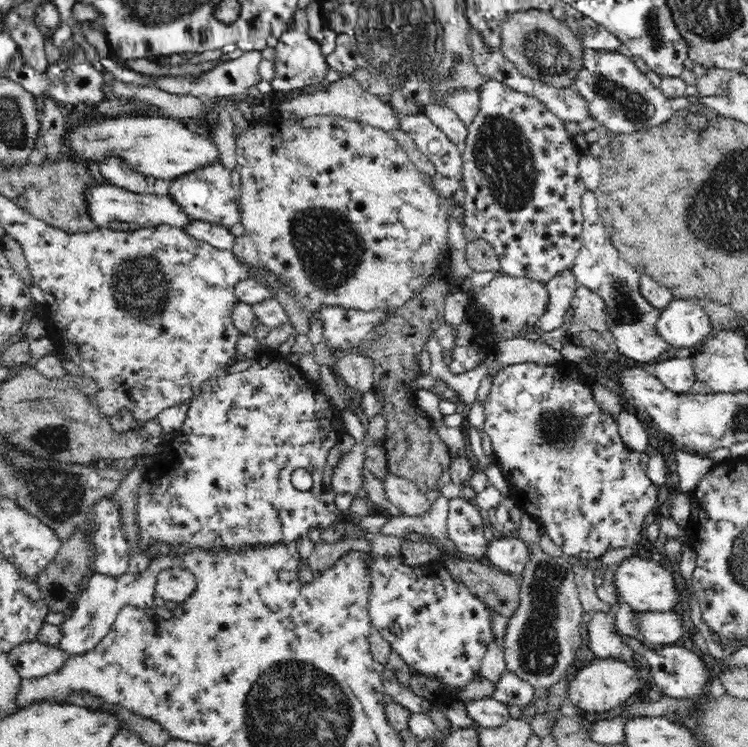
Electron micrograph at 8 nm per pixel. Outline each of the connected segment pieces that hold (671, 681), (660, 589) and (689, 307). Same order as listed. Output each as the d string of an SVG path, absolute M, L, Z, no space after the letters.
M617 628L616 634L621 638L621 642L633 652L633 655L639 654L640 659L647 661L651 666L653 678L666 697L687 696L687 698L692 698L692 696L700 696L702 694L708 678L707 672L709 667L707 660L685 647L671 645L648 646L640 637L624 634L619 628Z
M634 552L617 564L612 584L620 603L630 605L633 611L638 610L668 610L678 604L682 596L677 593L672 574L664 569L658 561L652 559L651 552L647 557Z
M695 297L673 298L663 309L657 329L670 344L686 347L686 351L698 342L704 343L716 331L710 313Z

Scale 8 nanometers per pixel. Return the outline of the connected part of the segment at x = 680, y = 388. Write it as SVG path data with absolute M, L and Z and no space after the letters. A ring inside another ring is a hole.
M686 354L672 355L671 359L658 361L654 366L655 378L668 390L675 394L687 394L697 381L694 366Z

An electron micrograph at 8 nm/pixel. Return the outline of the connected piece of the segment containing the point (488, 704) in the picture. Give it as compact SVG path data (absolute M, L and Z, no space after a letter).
M494 698L466 701L464 713L474 721L474 726L478 729L498 729L508 721L506 705Z

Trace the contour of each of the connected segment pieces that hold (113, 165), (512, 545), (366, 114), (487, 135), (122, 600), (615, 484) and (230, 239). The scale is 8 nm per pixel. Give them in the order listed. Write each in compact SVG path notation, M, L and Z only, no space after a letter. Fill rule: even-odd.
M108 160L106 164L99 166L102 176L110 184L124 190L136 193L137 195L154 195L148 188L146 177L130 170L126 164L121 164L118 160Z
M494 535L492 540L486 540L486 548L482 552L481 560L509 574L518 575L524 568L526 558L528 558L528 549L525 539Z
M344 73L336 82L330 82L326 88L316 90L306 96L298 96L289 101L281 102L270 107L276 110L280 116L288 120L300 120L309 116L332 116L358 121L385 131L396 129L396 117L392 115L392 109L372 93L366 92L359 82L350 74Z
M494 77L485 78L484 83L475 89L478 93L478 112L474 116L474 120L470 126L467 126L466 150L464 154L463 164L463 185L466 189L464 200L465 206L465 224L468 228L474 230L478 239L486 240L492 245L498 264L502 268L501 272L511 277L526 277L540 284L548 284L555 276L572 272L579 248L582 246L582 231L584 215L581 209L581 200L586 194L586 187L583 183L581 172L579 171L579 162L583 154L578 154L576 146L574 146L573 135L566 130L566 124L561 118L558 118L545 102L538 97L532 96L529 92L520 92L516 88L512 88L509 84L496 80Z
M162 555L150 560L151 565L149 569L143 573L126 573L124 576L118 578L108 577L94 573L87 585L77 598L74 605L73 613L71 613L67 620L63 620L58 624L58 631L60 631L59 642L54 647L62 650L68 656L82 654L86 650L94 648L100 643L102 638L105 638L110 630L110 624L114 624L118 612L122 606L126 604L138 605L140 608L150 607L156 609L155 584L156 578L161 577L161 573L165 568L180 567L180 562L176 561L176 557Z
M563 361L556 366L539 366L534 363L519 363L508 365L503 371L499 371L494 377L494 386L488 396L488 400L483 402L486 421L485 432L490 436L493 444L493 454L495 463L503 472L509 486L511 487L510 499L514 501L521 510L532 514L537 519L535 526L544 526L552 542L560 546L567 556L578 557L580 559L597 559L600 554L604 554L610 548L620 548L625 545L635 545L639 542L641 530L644 526L644 518L649 515L650 509L655 506L659 498L659 488L650 483L646 476L649 458L646 453L632 452L626 448L622 441L617 422L610 416L603 414L594 401L594 394L587 388L587 379L584 374L577 369L573 362Z
M188 220L186 224L182 224L180 229L184 234L204 241L221 251L230 251L234 246L235 236L230 233L229 229L222 228L216 224L210 224L204 221Z

